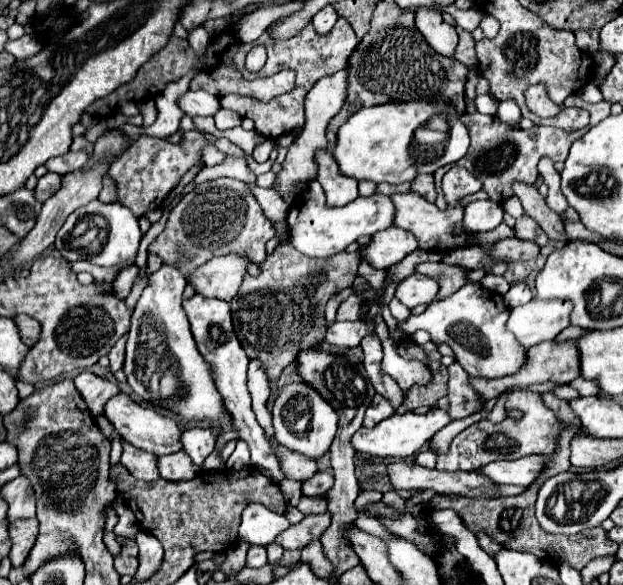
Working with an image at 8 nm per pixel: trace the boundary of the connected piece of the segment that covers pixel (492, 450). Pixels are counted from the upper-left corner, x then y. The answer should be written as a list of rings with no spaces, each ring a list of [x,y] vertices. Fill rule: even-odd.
[[[512,391],[506,399],[506,409],[520,409],[524,411],[524,417],[520,421],[504,419],[502,423],[494,425],[486,419],[470,425],[466,431],[456,435],[452,441],[448,453],[436,455],[438,457],[438,469],[444,471],[476,471],[482,465],[488,465],[498,459],[520,459],[526,455],[552,455],[558,451],[558,439],[564,431],[564,423],[556,417],[552,409],[548,409],[542,403],[540,393],[530,391]]]

